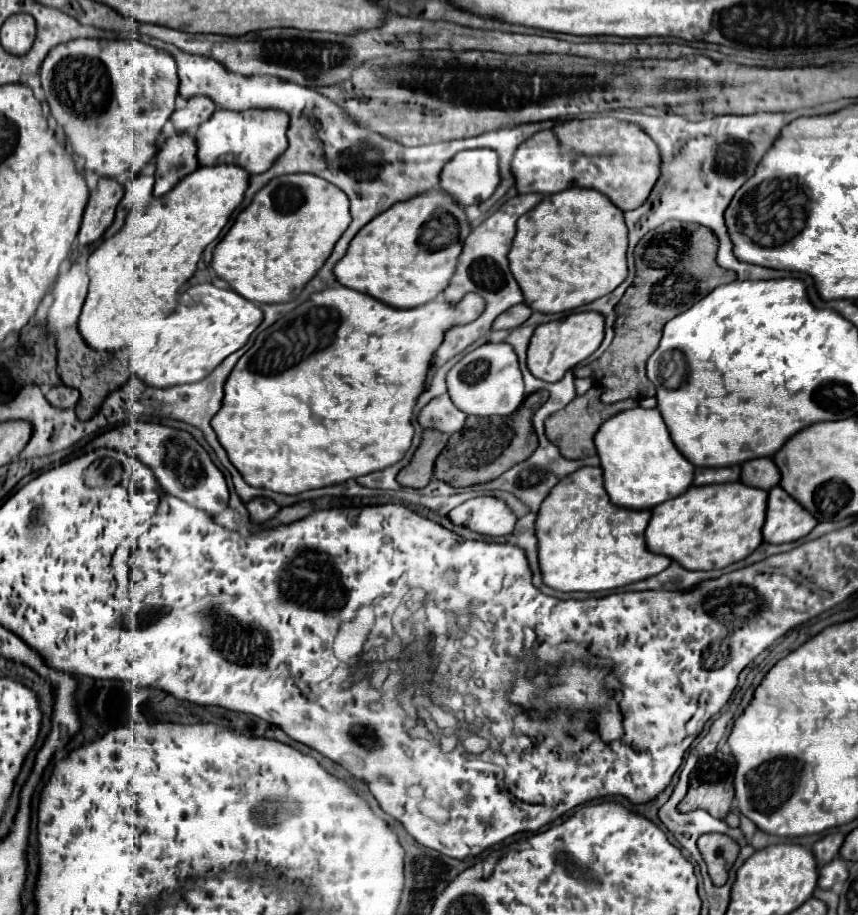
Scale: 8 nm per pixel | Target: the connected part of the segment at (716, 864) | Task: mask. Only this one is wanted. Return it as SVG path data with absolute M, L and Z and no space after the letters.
M703 834L697 840L703 860L707 862L709 876L715 886L723 886L729 878L729 870L739 856L739 844L725 834Z

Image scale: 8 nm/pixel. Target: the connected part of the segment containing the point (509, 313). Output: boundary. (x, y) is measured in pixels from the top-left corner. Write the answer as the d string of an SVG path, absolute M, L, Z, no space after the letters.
M521 302L521 304L511 306L509 310L505 310L505 312L493 322L493 328L495 328L495 330L511 330L511 328L517 328L517 326L521 326L529 316L531 316L531 308Z

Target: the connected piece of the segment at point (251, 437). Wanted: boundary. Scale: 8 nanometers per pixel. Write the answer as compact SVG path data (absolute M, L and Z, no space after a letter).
M347 286L317 292L307 302L303 302L301 306L291 310L289 314L281 316L269 328L265 328L255 338L253 346L239 358L239 362L235 364L233 372L229 374L229 378L225 382L223 406L215 414L211 426L217 432L219 442L227 450L229 460L233 462L233 466L237 466L241 476L251 486L267 488L267 490L273 490L273 492L299 494L299 492L305 492L305 490L311 490L311 488L323 488L323 486L339 484L339 482L345 482L349 478L359 478L359 476L383 470L387 466L393 466L405 456L405 450L409 450L409 446L411 446L411 440L413 440L413 434L415 434L413 424L411 424L413 408L417 404L417 398L425 390L425 380L427 380L431 358L433 358L435 350L441 346L445 332L449 328L457 326L457 324L469 324L475 318L479 318L479 314L483 312L483 306L485 306L485 302L479 294L465 294L465 298L461 298L461 302L457 302L457 304L449 304L443 298L435 298L433 302L427 302L427 304L417 306L417 308L397 310L397 308L391 308L391 306L371 298L371 296L355 292Z

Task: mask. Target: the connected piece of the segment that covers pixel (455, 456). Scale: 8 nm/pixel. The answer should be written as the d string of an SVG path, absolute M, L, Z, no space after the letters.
M523 402L519 410L509 416L467 416L461 432L449 438L449 444L439 454L435 462L435 476L455 488L471 486L479 482L489 482L507 472L511 466L523 462L537 448L537 434L533 428L533 414L537 406L533 402Z

